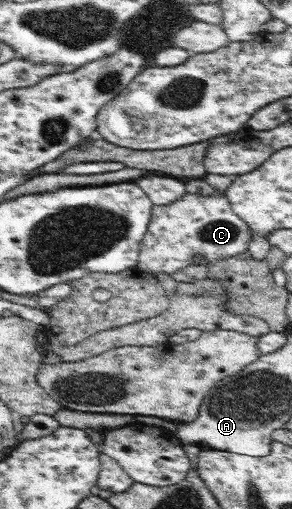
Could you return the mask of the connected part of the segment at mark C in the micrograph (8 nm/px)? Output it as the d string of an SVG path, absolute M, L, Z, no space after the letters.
M187 192L171 205L152 205L136 267L153 275L173 274L185 266L193 267L192 259L197 254L205 256L208 262L238 256L248 249L249 241L251 232L247 224L233 213L230 201L223 192L209 197Z

